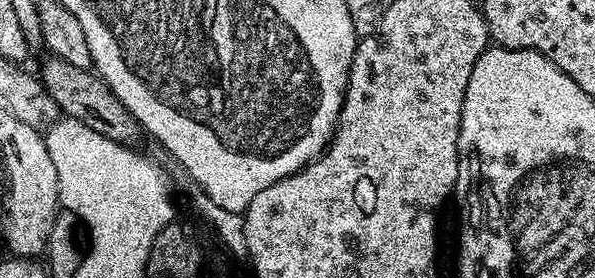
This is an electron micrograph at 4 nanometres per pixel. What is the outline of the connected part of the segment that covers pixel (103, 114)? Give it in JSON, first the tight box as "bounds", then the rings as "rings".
{"bounds":[39,55,143,143],"rings":[[[52,55],[46,58],[41,65],[39,80],[57,104],[58,110],[68,120],[83,123],[91,127],[91,131],[99,131],[99,135],[107,135],[109,139],[122,143],[133,143],[137,136],[142,136],[143,130],[131,115],[131,111],[123,107],[123,103],[113,94],[108,83],[98,77],[96,72],[75,67]]]}

